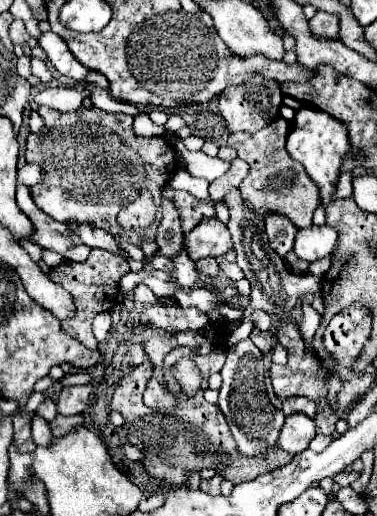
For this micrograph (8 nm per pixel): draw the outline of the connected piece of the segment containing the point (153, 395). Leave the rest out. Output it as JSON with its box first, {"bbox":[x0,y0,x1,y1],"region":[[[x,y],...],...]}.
{"bbox":[144,364,174,410],"region":[[[162,364],[154,366],[154,376],[148,382],[148,388],[144,392],[144,404],[146,406],[154,406],[154,408],[158,406],[158,408],[164,408],[164,410],[168,410],[174,404],[174,394],[168,392],[166,382],[164,382]]]}

